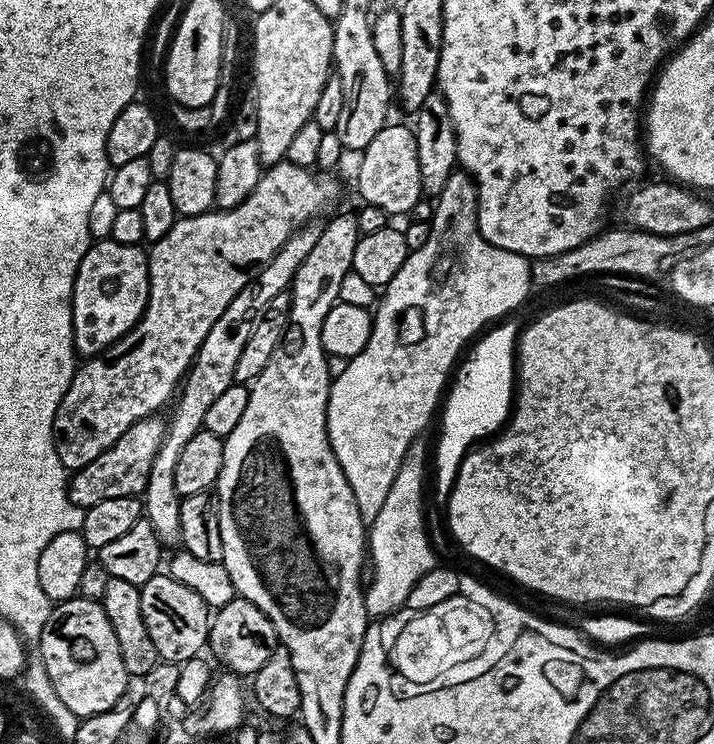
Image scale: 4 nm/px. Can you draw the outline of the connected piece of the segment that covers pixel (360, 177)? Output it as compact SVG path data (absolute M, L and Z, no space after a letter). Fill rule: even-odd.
M389 122L378 135L366 146L359 157L360 169L356 172L356 188L360 191L364 204L378 206L389 217L396 218L403 212L408 212L419 200L422 200L420 190L420 175L418 174L418 146L416 133L404 124Z

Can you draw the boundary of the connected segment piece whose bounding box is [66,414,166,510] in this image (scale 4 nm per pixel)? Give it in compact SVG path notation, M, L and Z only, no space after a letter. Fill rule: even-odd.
M163 415L143 416L114 446L110 446L94 462L75 469L67 481L68 497L74 506L85 510L98 506L98 502L106 502L106 498L143 497L146 482L150 482L150 466L154 466L154 458L164 441L166 420Z

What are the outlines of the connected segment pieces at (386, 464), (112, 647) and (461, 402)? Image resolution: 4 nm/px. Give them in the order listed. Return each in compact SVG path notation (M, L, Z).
M457 170L450 174L450 179L446 182L446 190L442 190L442 194L435 197L436 209L433 210L432 220L430 219L428 224L426 246L422 246L422 250L408 253L406 262L402 262L402 270L398 270L398 274L394 274L394 278L390 278L390 282L383 289L382 295L375 305L372 329L376 331L376 348L380 348L380 352L376 352L376 356L380 356L380 360L388 360L388 364L380 364L380 368L372 368L372 344L366 342L365 348L357 356L347 361L345 369L334 377L330 386L328 405L326 406L326 430L330 438L330 446L334 450L334 458L338 458L338 466L342 466L342 474L346 474L346 482L350 482L350 490L354 490L354 498L358 502L358 514L362 514L365 525L368 526L371 526L374 518L378 518L379 512L382 511L382 506L386 503L386 494L390 494L390 486L394 486L394 478L398 478L398 466L402 466L402 458L406 458L406 450L410 450L410 446L415 440L421 439L422 433L420 431L431 422L435 412L437 415L442 404L442 397L446 392L446 385L465 351L464 343L468 339L471 341L477 333L487 329L493 322L507 317L504 315L514 311L527 298L528 291L533 291L534 288L532 264L527 259L472 260L472 187L475 185L476 183L472 181L471 176L463 170Z
M77 594L71 600L59 601L53 607L50 618L46 618L46 626L42 626L38 647L39 663L44 665L54 690L58 690L58 698L62 698L62 702L66 702L66 706L70 706L78 718L108 712L123 701L120 699L128 688L130 677L122 662L122 650L118 650L118 638L114 638L114 626L110 626L110 618L106 618L106 610L99 600L88 600Z
M508 322L497 323L495 327L485 331L475 341L476 349L472 353L469 351L463 357L462 363L451 381L450 391L447 393L446 403L442 408L442 416L448 420L448 436L440 436L444 439L444 444L466 444L472 448L477 442L491 437L509 419L510 409L514 404L514 349L518 344L518 328L516 332L514 325L504 323Z

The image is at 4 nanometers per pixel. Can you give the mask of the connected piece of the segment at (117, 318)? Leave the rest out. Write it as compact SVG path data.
M110 238L107 240L97 240L89 247L86 255L82 258L82 262L78 266L78 274L74 278L74 290L72 291L72 329L74 330L74 342L76 343L76 351L81 357L91 358L99 356L105 352L114 342L118 342L124 335L133 328L142 318L142 314L148 305L148 252L141 245L122 246L122 242L114 242Z

